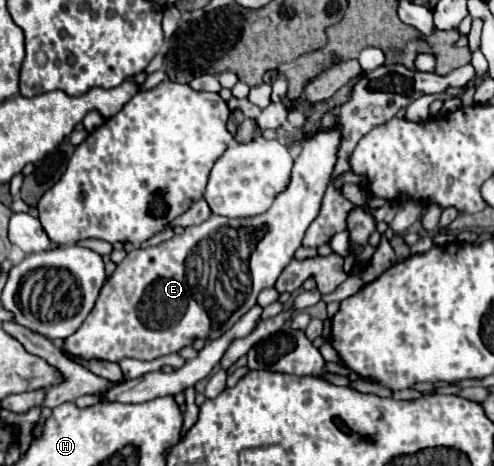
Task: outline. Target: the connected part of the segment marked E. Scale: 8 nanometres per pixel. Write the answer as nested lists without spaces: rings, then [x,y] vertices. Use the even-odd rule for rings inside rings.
[[[338,126],[318,130],[314,136],[306,138],[302,142],[300,156],[294,162],[288,190],[276,196],[268,212],[252,218],[224,218],[212,214],[206,222],[190,226],[184,230],[184,234],[176,234],[158,246],[130,250],[104,284],[88,320],[84,320],[84,324],[66,338],[62,350],[86,360],[154,360],[158,356],[166,356],[178,352],[184,346],[190,346],[196,338],[214,340],[232,328],[232,324],[236,324],[236,320],[240,320],[240,316],[244,316],[244,312],[256,304],[260,290],[276,284],[280,272],[288,266],[288,262],[294,258],[294,252],[300,248],[308,226],[320,212],[322,196],[330,184],[334,164],[338,160],[340,140],[342,132]]]

